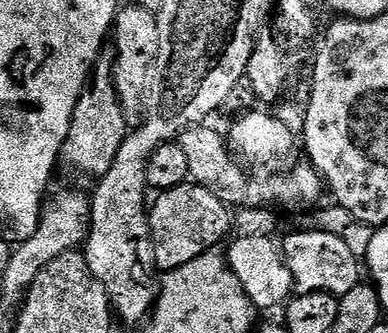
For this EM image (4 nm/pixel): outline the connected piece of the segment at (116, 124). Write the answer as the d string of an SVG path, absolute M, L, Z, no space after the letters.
M105 49L96 58L92 74L84 91L78 97L78 105L74 105L72 120L68 126L68 139L60 150L60 159L72 171L81 171L84 175L103 177L114 165L114 157L118 157L118 149L122 149L125 137L130 130L129 120L122 113L122 105L118 101L118 93L114 85L114 60L116 52Z

